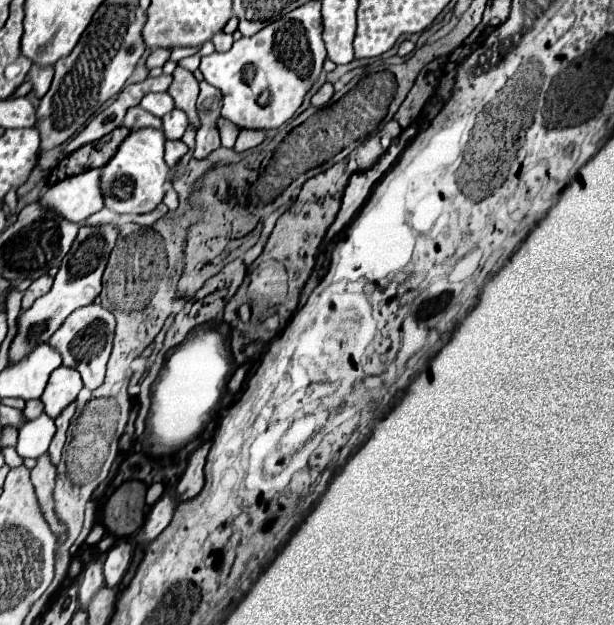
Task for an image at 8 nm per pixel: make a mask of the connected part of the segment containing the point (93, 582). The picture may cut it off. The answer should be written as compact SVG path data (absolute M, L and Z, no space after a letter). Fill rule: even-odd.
M103 553L99 557L95 557L81 573L81 583L79 583L79 605L81 609L87 607L87 603L91 601L91 597L95 595L95 591L99 587L105 585L105 577L103 577Z

